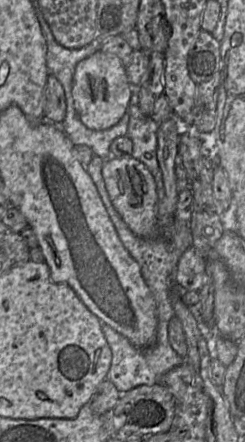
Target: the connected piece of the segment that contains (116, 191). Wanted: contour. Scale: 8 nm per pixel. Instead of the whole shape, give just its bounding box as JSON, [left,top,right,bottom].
[102,156,158,238]

